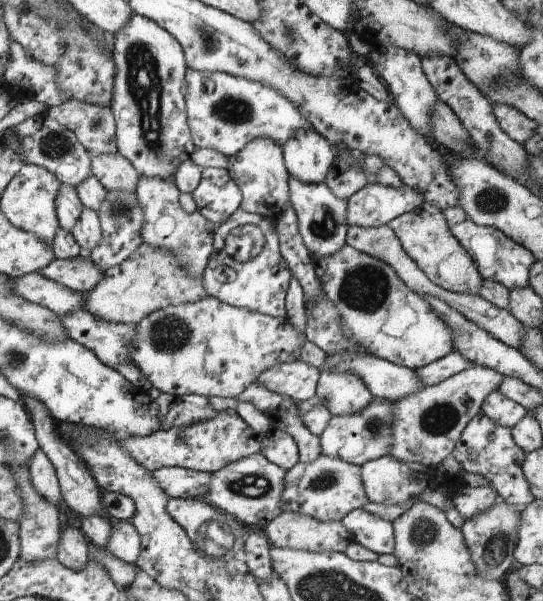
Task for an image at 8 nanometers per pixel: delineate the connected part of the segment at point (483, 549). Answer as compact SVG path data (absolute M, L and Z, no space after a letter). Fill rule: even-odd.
M498 497L488 510L464 520L461 531L478 576L488 580L504 581L507 571L515 563L514 551L519 541L520 515L520 511L513 509L510 503Z

